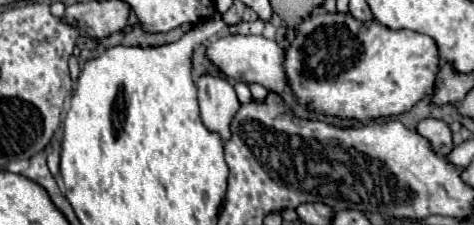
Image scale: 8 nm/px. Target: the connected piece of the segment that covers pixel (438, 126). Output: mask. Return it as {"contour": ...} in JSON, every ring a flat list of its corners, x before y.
{"contour":[[425,118,415,126,417,134,427,138,429,144,433,146,433,152,439,156,445,156,447,152,451,152,453,142,451,142,451,130,443,120,435,120,435,118]]}

